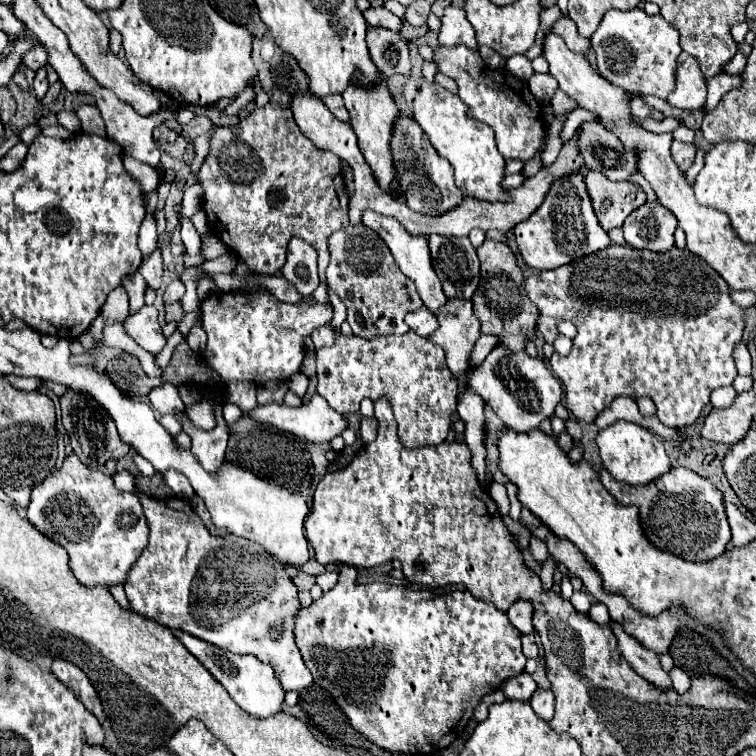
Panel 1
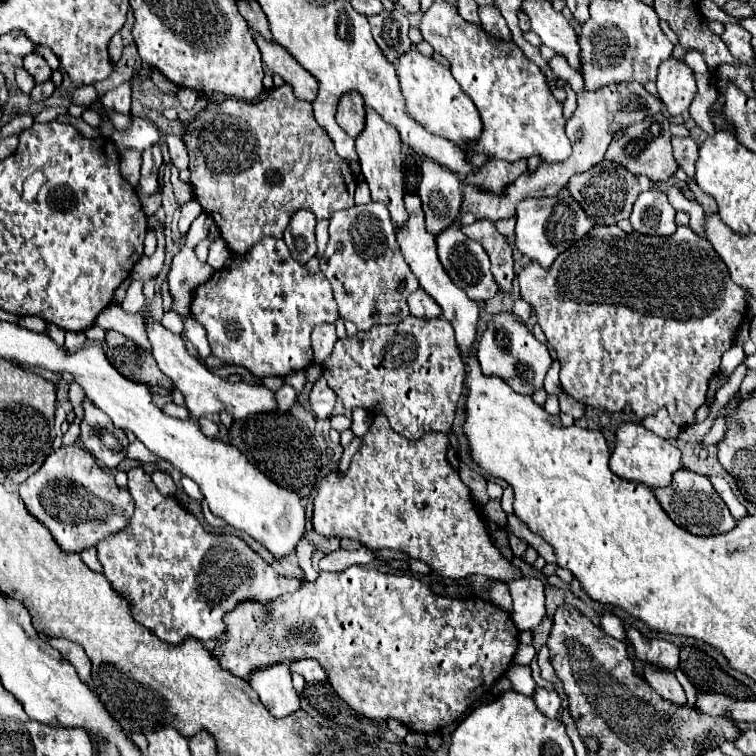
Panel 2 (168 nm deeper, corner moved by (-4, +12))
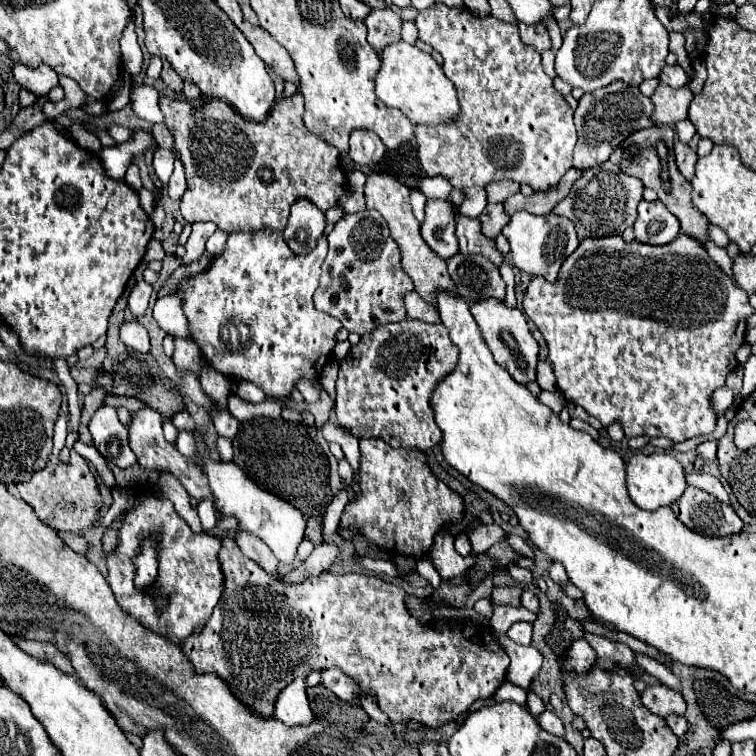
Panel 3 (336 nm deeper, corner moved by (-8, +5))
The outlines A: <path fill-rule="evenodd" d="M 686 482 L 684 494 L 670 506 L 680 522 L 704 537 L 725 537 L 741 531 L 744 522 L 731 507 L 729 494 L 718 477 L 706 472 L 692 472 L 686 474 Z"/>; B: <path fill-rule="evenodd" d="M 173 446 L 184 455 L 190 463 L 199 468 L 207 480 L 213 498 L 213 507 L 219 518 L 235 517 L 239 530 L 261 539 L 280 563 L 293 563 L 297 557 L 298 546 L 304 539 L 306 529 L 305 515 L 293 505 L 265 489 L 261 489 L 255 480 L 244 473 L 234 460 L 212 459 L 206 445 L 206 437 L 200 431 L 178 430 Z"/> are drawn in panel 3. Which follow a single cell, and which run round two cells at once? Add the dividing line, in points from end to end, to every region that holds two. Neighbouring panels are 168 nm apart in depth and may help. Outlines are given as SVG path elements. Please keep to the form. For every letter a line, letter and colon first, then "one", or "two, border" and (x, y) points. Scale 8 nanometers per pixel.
A: two, border (688, 485), (697, 486), (730, 505)
B: one

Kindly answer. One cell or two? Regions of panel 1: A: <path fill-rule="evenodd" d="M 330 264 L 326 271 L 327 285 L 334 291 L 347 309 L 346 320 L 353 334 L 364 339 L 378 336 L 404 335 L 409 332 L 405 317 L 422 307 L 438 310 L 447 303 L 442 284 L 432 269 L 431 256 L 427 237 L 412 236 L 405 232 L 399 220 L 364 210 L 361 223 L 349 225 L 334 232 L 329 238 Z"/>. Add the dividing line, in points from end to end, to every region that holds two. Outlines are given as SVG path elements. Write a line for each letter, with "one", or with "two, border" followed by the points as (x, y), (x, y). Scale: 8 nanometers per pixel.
A: two, border (361, 224), (369, 227), (387, 246), (399, 269), (415, 284), (417, 293), (424, 306)

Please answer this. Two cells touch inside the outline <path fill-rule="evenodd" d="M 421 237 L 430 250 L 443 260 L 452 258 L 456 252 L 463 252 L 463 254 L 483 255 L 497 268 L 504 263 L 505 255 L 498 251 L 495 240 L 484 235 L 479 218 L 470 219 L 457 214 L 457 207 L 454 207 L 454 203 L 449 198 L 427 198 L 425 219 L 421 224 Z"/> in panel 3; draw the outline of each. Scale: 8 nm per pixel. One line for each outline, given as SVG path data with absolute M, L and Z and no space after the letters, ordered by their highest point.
M427 198L421 237L443 260L459 252L456 235L457 207L449 198Z
M457 214L456 235L457 242L459 242L459 252L483 255L497 268L504 263L505 255L498 251L495 240L484 235L479 218L470 219Z

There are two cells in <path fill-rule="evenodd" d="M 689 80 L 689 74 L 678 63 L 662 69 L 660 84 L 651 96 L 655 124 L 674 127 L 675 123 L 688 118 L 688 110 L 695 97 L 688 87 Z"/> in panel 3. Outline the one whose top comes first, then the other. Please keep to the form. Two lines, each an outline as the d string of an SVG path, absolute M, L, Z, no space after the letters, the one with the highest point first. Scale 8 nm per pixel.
M680 64L667 65L660 73L659 81L672 88L679 88L686 86L689 83L690 76L687 74Z
M664 83L658 84L651 99L653 101L653 122L659 125L675 126L680 120L688 118L690 104L695 97L689 85L672 88Z

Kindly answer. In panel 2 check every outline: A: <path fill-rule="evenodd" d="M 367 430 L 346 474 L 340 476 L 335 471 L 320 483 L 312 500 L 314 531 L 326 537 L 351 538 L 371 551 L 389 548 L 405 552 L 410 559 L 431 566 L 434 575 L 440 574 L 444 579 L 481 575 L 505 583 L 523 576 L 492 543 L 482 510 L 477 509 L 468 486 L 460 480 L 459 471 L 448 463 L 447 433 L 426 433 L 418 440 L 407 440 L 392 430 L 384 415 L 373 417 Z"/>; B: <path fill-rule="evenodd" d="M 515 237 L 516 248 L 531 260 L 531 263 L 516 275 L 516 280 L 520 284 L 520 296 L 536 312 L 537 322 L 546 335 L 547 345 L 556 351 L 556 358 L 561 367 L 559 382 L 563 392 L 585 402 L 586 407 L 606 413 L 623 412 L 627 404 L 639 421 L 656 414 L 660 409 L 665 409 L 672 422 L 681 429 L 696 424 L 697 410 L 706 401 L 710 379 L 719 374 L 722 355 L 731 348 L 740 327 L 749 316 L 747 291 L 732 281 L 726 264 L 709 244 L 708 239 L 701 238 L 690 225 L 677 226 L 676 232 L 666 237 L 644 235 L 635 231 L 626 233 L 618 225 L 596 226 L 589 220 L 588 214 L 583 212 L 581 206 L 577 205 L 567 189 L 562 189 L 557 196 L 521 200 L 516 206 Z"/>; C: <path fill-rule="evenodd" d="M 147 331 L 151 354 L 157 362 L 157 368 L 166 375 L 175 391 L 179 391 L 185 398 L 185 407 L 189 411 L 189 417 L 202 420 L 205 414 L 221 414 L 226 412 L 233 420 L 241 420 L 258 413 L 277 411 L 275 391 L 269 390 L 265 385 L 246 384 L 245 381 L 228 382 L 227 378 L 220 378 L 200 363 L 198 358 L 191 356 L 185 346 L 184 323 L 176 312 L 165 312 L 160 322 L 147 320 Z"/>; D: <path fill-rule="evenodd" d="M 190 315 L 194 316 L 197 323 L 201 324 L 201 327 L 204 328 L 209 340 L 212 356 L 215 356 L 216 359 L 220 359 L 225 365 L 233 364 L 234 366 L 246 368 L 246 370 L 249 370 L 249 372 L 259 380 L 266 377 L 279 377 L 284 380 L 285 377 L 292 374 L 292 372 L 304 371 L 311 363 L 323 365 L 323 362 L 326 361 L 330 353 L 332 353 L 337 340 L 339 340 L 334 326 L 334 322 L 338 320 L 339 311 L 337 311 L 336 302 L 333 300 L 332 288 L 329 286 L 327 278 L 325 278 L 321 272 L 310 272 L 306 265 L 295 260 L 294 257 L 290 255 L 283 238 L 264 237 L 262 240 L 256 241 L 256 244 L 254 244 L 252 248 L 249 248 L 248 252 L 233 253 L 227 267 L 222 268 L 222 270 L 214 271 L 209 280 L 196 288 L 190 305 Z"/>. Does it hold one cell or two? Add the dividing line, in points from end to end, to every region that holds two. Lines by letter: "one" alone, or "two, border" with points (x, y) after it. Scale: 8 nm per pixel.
A: one
B: two, border (595, 225), (564, 249), (547, 269), (536, 262), (531, 262)
C: two, border (159, 323), (171, 331), (182, 336)
D: two, border (333, 323), (318, 324), (310, 332), (313, 362)

